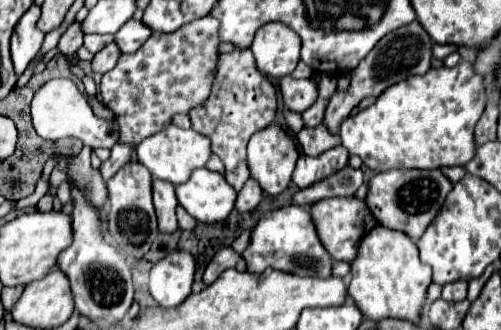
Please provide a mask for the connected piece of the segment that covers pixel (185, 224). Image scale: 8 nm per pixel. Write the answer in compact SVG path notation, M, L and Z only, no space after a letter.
M181 206L177 208L177 220L179 220L179 228L181 228L181 230L193 230L195 224L197 224L197 220L191 218Z

